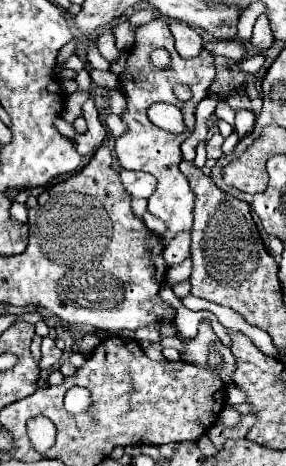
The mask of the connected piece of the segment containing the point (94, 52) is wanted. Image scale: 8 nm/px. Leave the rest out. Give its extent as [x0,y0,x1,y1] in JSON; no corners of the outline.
[87,41,110,71]

